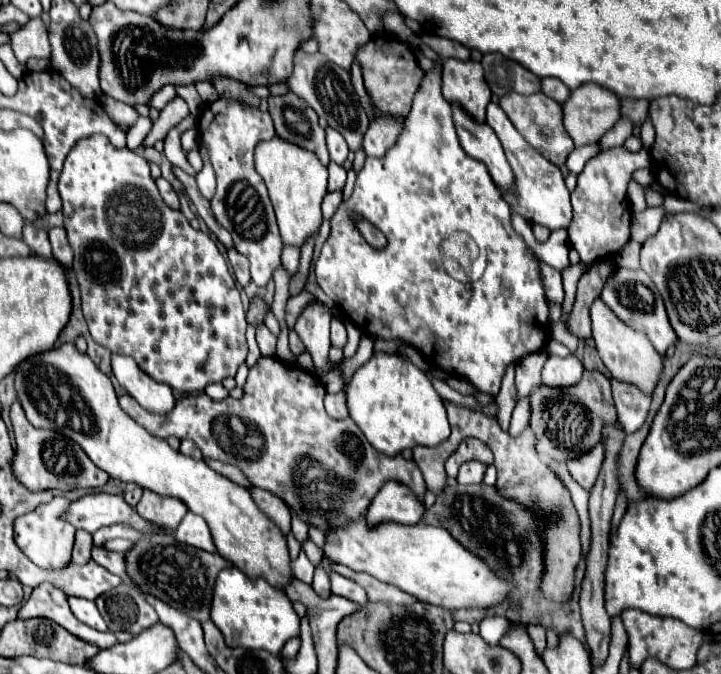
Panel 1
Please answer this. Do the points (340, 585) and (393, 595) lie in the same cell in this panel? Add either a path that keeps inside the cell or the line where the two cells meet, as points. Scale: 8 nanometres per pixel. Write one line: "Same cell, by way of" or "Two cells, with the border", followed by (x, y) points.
Two cells, with the border (331, 572), (339, 573), (342, 577), (347, 577), (355, 581), (360, 587), (363, 587), (367, 595), (367, 602)

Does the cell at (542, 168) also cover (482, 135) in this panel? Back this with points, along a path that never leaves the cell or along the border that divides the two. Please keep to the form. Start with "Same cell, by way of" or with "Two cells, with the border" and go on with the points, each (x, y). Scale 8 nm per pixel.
Two cells, with the border (486, 122), (500, 140), (508, 163), (515, 175), (517, 194), (515, 196), (508, 196)

